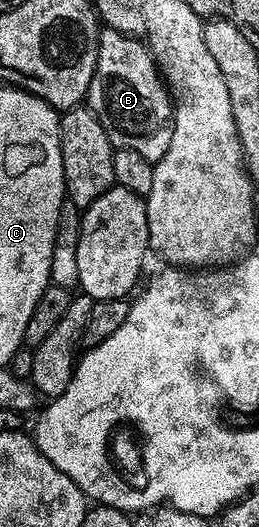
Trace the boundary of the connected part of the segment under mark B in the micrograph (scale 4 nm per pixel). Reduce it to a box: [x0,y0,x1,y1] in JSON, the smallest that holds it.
[86,30,174,165]

